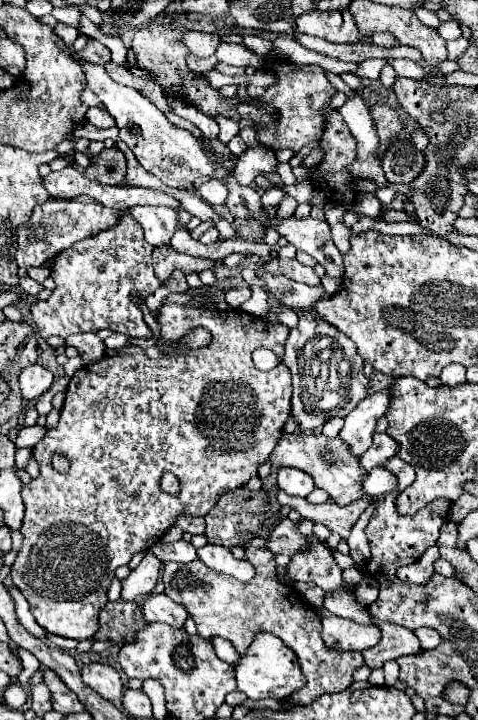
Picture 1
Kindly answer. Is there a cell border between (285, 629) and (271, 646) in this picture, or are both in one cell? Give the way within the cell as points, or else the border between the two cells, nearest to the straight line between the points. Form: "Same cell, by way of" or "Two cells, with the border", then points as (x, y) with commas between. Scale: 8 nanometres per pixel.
Two cells, with the border (245, 654), (247, 649), (253, 644), (254, 638), (262, 632), (267, 632), (281, 639), (289, 649), (295, 652), (297, 659)

